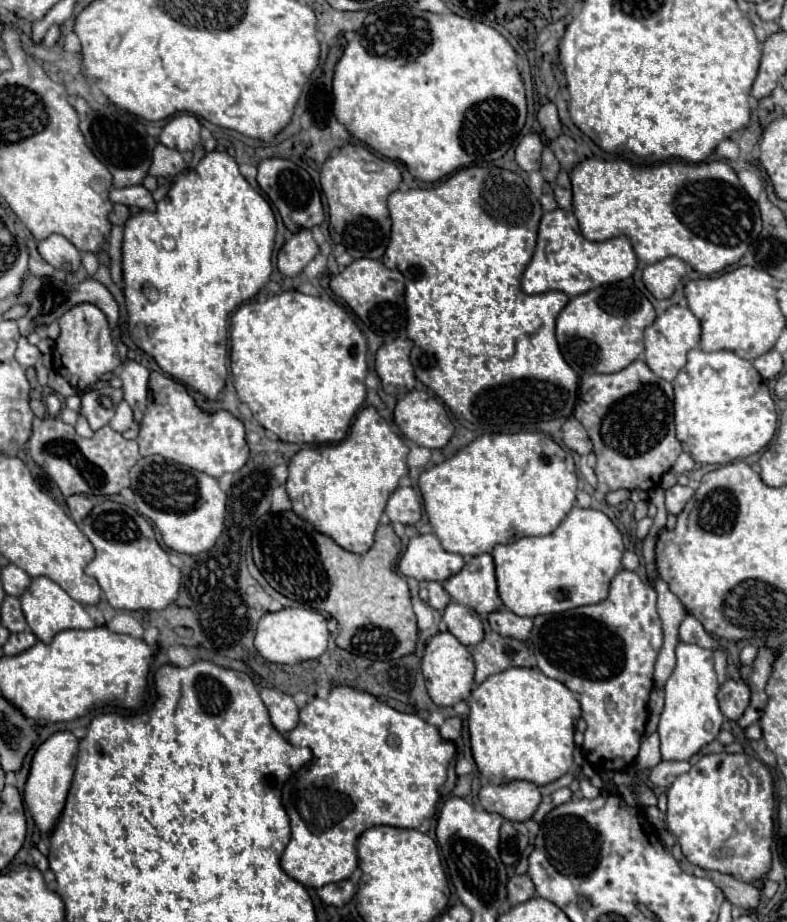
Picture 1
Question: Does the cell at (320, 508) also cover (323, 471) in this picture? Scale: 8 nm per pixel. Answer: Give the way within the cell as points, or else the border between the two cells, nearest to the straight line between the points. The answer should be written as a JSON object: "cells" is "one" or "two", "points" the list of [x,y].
{"cells":"one","points":[[318,501]]}

